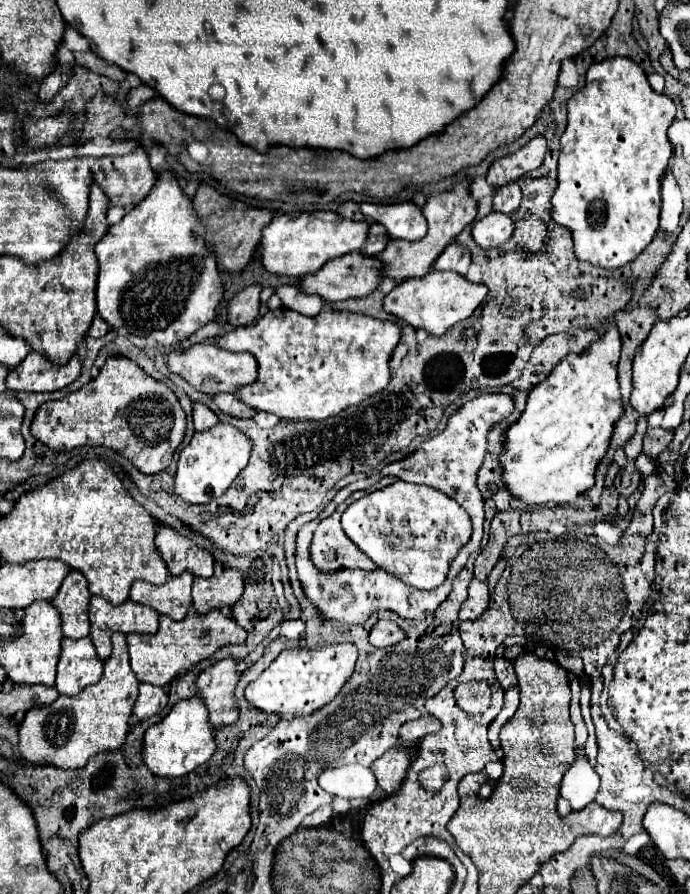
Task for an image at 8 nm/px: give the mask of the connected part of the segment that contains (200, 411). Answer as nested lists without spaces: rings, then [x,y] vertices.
[[[194,402],[192,404],[192,412],[194,412],[194,426],[196,430],[208,430],[218,422],[218,416],[214,410],[210,410],[204,402]]]

